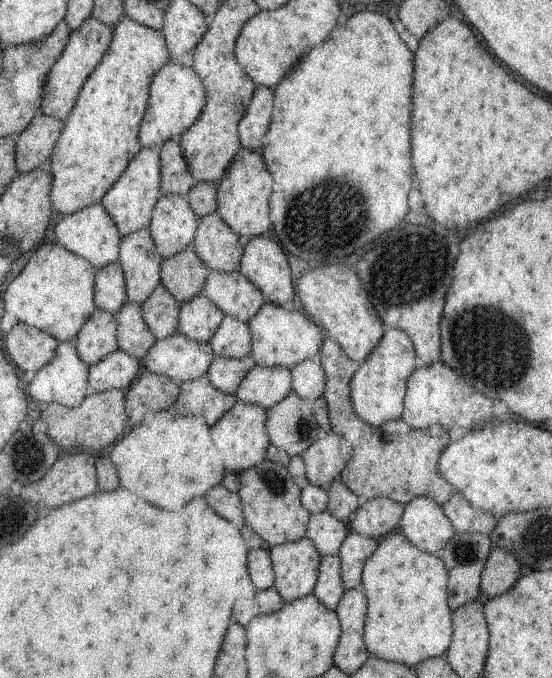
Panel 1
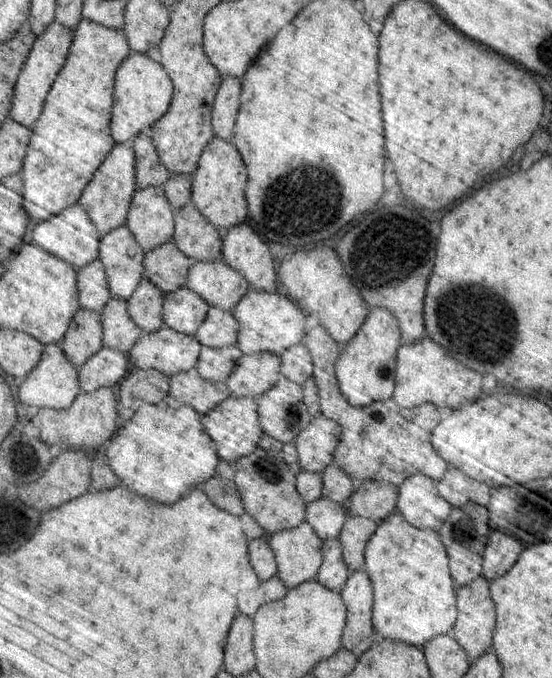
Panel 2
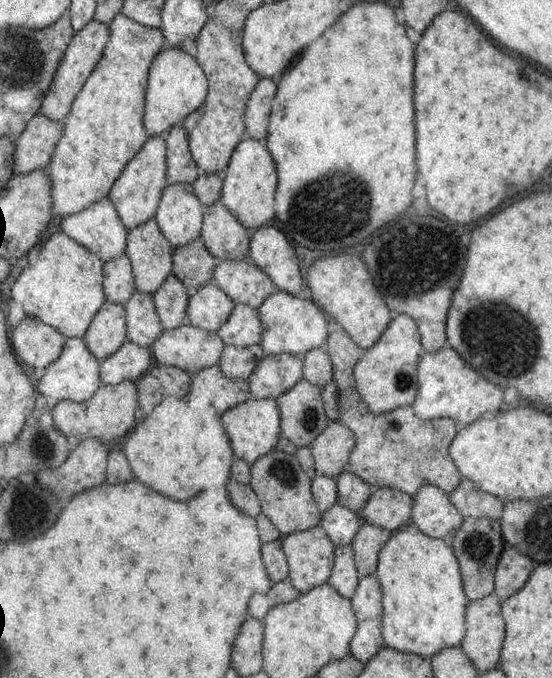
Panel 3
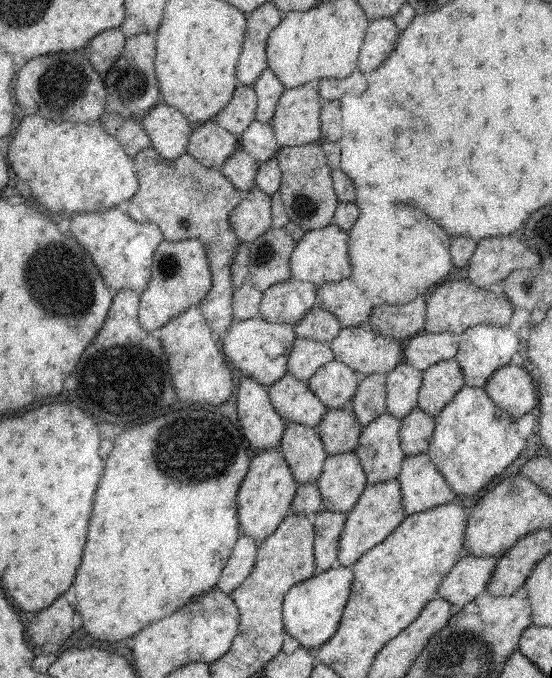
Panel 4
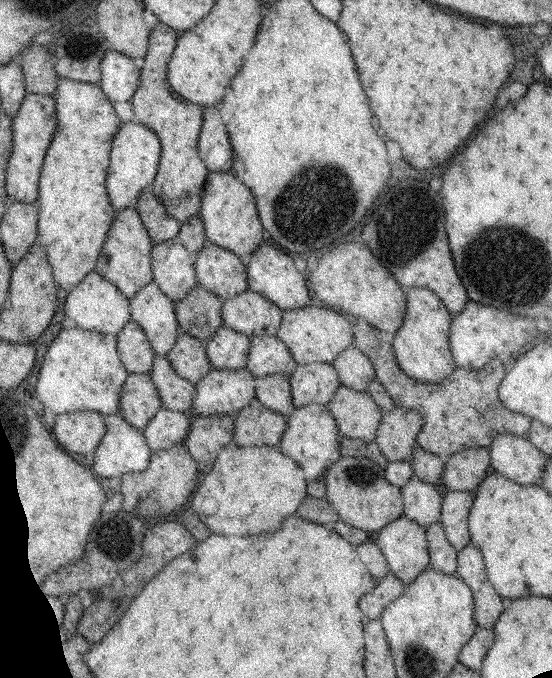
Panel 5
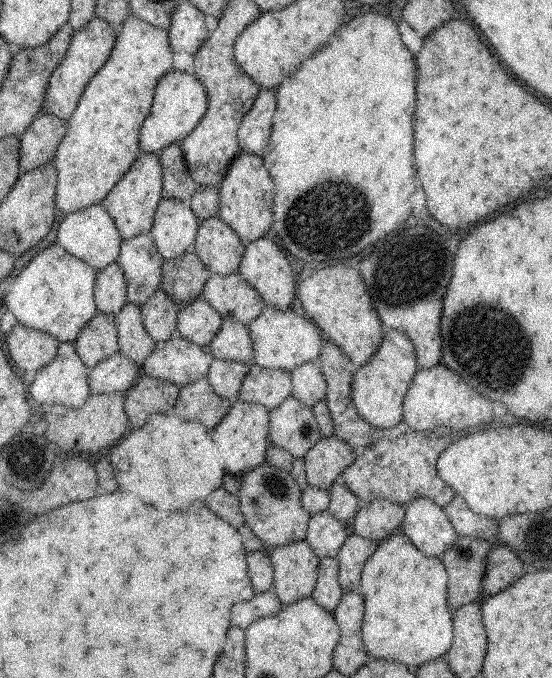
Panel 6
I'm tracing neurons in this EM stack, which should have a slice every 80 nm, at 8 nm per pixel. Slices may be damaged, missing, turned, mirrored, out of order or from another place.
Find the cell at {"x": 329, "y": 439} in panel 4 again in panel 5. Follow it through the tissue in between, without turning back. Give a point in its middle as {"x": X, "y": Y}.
{"x": 201, "y": 302}

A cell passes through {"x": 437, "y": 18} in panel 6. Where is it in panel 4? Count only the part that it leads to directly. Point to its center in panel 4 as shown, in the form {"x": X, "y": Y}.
{"x": 55, "y": 624}

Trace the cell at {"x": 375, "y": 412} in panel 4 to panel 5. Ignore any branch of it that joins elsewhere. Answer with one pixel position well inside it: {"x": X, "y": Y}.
{"x": 189, "y": 358}

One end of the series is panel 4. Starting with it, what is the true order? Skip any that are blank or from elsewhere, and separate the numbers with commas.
4, 3, 2, 1, 6, 5

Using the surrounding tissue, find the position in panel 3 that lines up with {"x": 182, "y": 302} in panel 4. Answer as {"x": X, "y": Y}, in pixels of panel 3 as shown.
{"x": 374, "y": 348}

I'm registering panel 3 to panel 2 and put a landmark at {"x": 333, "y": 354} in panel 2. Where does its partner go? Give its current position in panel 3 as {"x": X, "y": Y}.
{"x": 356, "y": 363}

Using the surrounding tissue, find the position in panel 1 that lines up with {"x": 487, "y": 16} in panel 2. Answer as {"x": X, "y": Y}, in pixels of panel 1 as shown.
{"x": 520, "y": 41}

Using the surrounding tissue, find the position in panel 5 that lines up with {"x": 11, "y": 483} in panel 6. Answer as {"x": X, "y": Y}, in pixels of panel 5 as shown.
{"x": 109, "y": 563}

